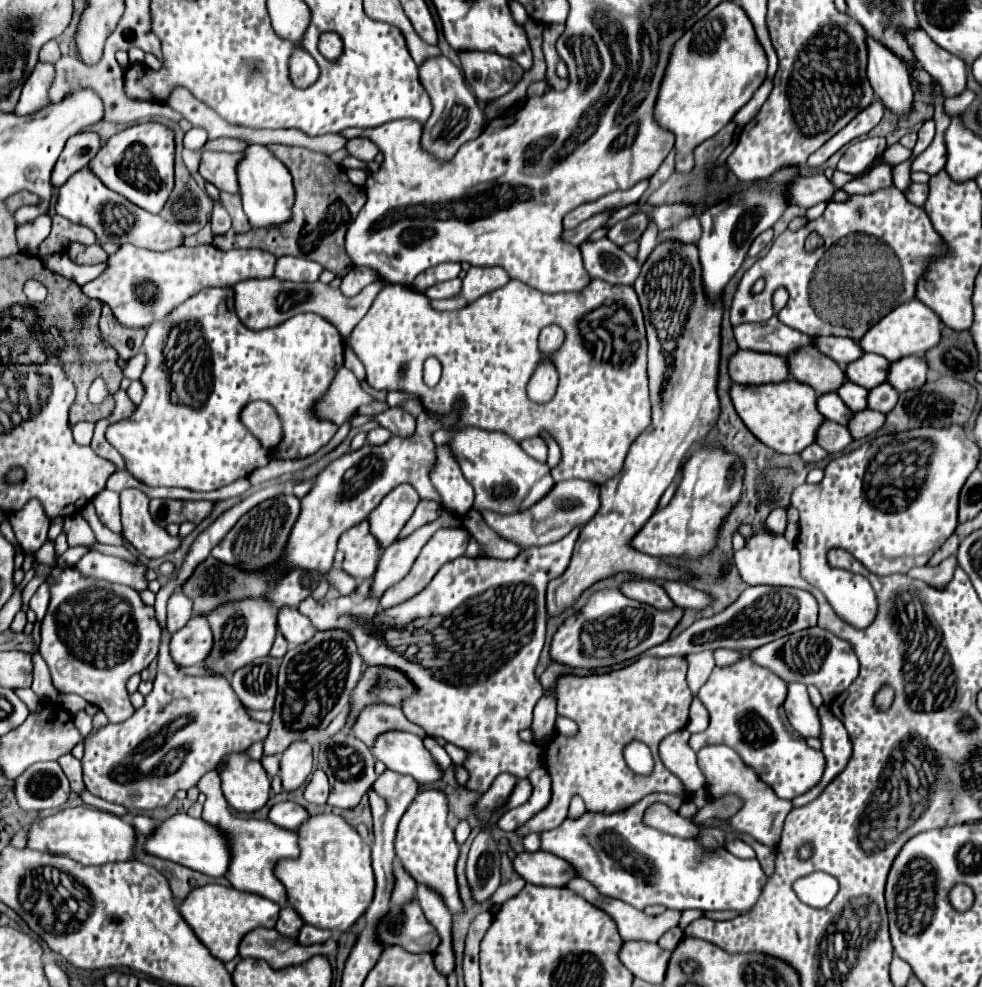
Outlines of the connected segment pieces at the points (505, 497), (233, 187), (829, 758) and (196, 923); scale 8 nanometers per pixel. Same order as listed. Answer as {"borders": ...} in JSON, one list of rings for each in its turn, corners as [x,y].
{"borders":[[[[460,427],[460,431],[436,431],[436,443],[450,447],[450,453],[456,457],[466,481],[476,491],[474,509],[478,511],[524,511],[532,507],[532,503],[540,501],[540,497],[544,497],[554,485],[550,467],[526,455],[522,447],[502,431],[486,431],[478,427]]],[[[204,151],[200,157],[200,175],[216,185],[220,191],[238,193],[238,175],[236,167],[240,163],[240,153],[218,153],[218,151]]],[[[826,705],[818,707],[818,717],[820,717],[820,743],[822,743],[822,753],[826,757],[826,769],[818,785],[812,787],[812,791],[806,791],[804,795],[798,795],[792,799],[794,807],[800,807],[804,803],[810,803],[824,791],[824,787],[846,767],[850,755],[852,755],[852,743],[848,739],[848,733],[844,731],[844,725],[830,713]]],[[[222,885],[196,887],[186,895],[186,899],[178,907],[178,913],[192,927],[196,937],[222,963],[228,963],[230,959],[234,959],[238,955],[238,943],[248,931],[252,931],[256,927],[272,929],[276,925],[278,911],[280,911],[280,905],[266,897],[260,897],[254,893],[244,893],[234,887],[222,887]]]]}

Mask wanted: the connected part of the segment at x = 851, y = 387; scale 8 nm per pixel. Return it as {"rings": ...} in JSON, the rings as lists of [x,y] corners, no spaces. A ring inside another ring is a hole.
{"rings":[[[844,381],[842,387],[836,391],[840,395],[840,399],[844,401],[844,405],[850,409],[850,411],[862,411],[866,409],[866,397],[868,397],[868,391],[852,381]]]}

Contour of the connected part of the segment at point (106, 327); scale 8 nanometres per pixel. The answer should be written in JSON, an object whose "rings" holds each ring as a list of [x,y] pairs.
{"rings":[[[108,305],[102,307],[100,333],[104,341],[108,341],[124,361],[134,357],[140,351],[142,341],[144,341],[144,329],[130,329],[130,327],[120,325]]]}

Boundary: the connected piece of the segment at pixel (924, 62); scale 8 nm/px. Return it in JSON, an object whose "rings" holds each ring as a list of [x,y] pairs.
{"rings":[[[922,27],[908,29],[904,33],[918,65],[936,77],[946,97],[958,95],[966,89],[966,65],[956,57],[938,47]]]}

